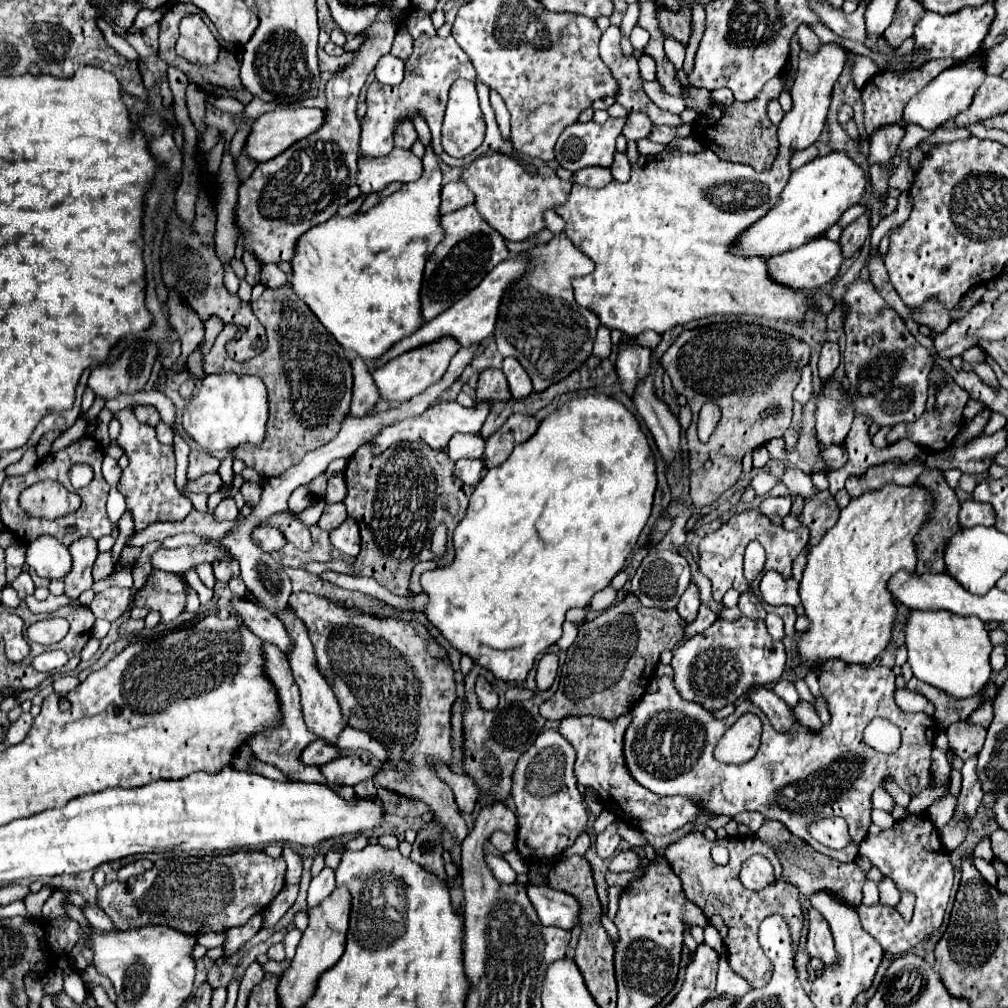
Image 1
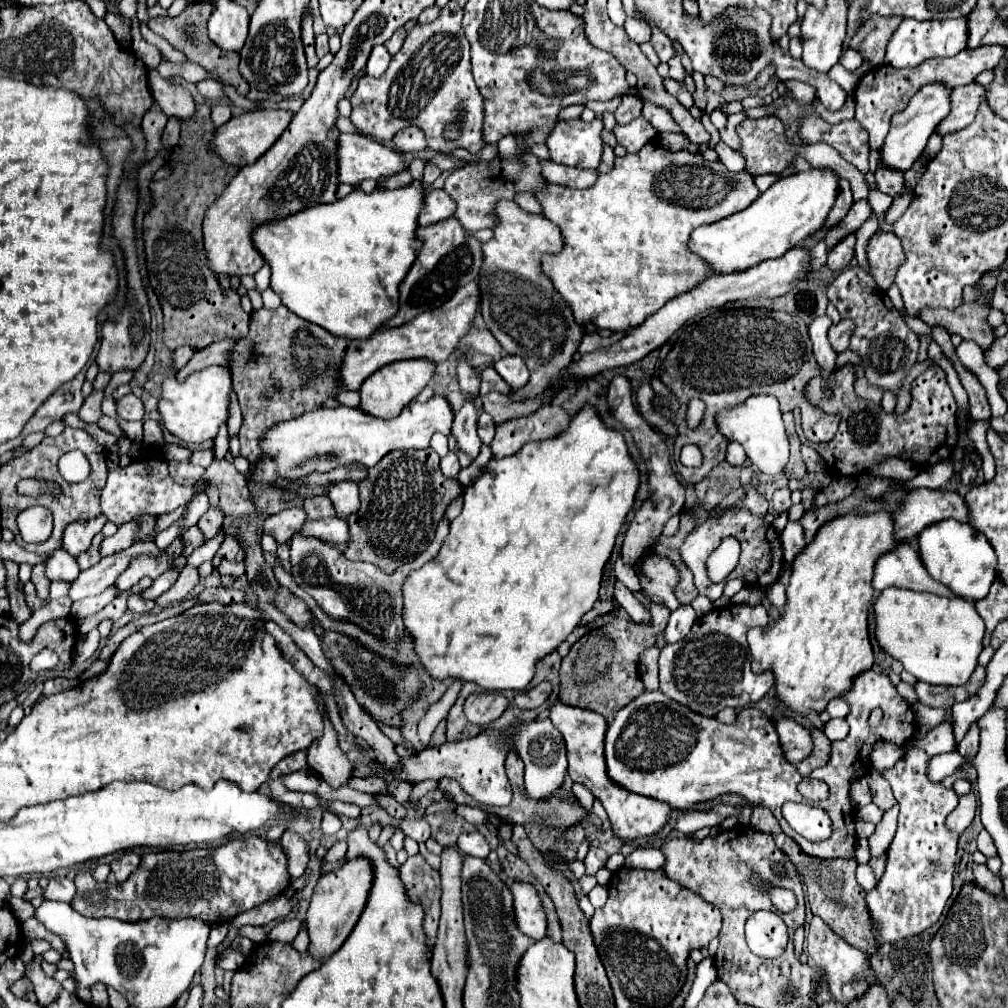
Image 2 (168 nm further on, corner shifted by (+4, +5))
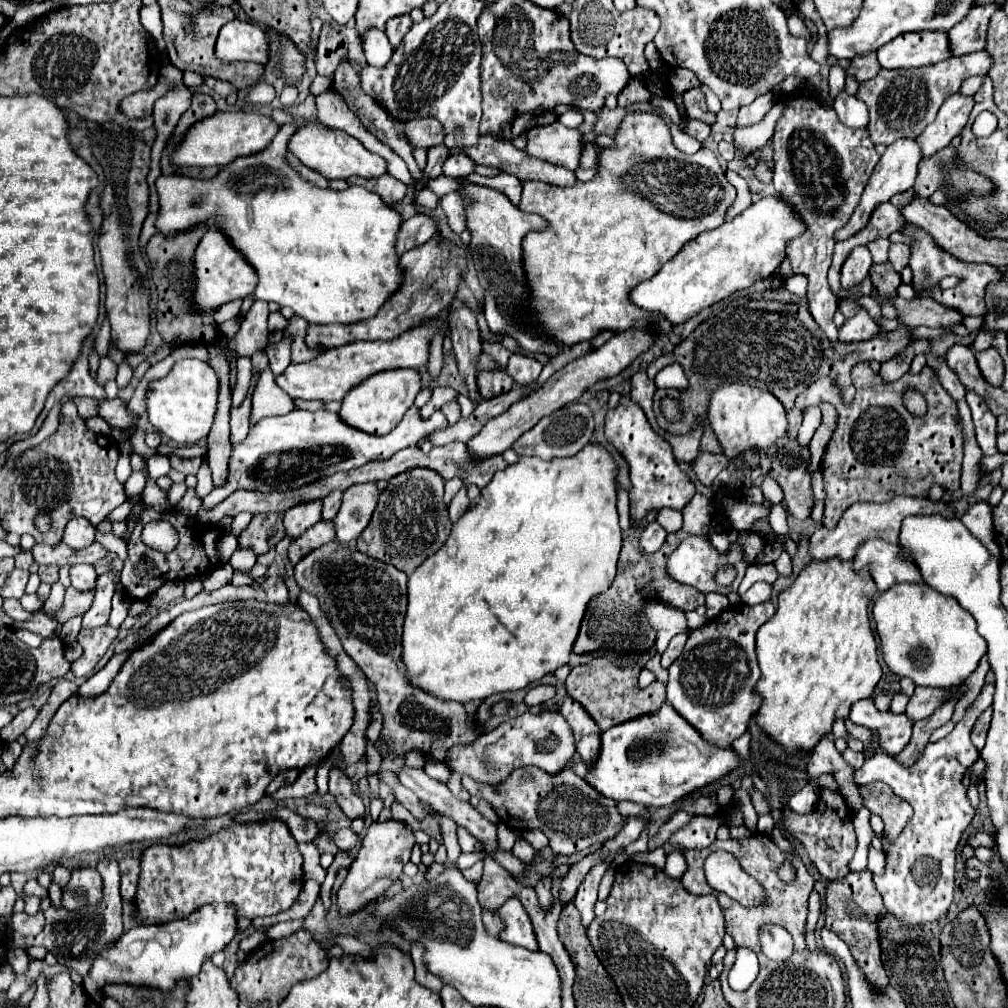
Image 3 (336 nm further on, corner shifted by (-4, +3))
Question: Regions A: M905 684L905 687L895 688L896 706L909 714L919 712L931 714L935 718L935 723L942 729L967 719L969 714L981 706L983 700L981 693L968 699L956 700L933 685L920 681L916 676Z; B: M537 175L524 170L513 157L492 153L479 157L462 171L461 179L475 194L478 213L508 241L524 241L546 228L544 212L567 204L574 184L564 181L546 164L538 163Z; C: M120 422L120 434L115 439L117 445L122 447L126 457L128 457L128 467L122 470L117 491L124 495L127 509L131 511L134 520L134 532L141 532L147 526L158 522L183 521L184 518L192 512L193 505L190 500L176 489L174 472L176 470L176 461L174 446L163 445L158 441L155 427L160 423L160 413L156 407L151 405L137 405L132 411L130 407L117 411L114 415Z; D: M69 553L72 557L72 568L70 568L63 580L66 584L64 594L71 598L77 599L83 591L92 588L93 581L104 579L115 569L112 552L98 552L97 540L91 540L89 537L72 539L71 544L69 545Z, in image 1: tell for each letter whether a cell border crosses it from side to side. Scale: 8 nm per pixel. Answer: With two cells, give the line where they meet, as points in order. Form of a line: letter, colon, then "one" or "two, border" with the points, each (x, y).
A: two, border (905, 687), (923, 694), (929, 700), (934, 707), (932, 715)
B: one
C: two, border (133, 411), (133, 414), (141, 422), (149, 424), (154, 428)
D: two, border (99, 552), (91, 566), (91, 576), (94, 580)

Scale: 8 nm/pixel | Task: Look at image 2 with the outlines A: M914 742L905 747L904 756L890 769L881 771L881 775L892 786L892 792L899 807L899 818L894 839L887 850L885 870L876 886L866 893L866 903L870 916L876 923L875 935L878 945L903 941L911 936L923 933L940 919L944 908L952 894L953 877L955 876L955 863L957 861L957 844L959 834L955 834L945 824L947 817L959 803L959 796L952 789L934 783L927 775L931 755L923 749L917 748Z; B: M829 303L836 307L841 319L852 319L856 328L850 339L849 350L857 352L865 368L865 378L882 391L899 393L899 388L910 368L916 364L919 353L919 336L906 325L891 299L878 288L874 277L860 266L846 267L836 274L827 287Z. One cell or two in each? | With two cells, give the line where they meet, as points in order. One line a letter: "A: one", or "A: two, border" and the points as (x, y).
A: one
B: one

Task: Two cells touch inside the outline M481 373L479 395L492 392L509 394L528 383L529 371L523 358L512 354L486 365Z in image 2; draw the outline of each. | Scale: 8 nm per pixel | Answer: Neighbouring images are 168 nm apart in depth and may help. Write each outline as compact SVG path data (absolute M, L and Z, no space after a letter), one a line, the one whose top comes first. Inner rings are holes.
M517 354L504 356L498 361L494 361L492 365L496 369L497 375L500 375L512 390L520 389L528 383L528 367L526 367L523 358Z
M486 365L481 373L481 385L479 395L484 395L492 392L509 394L512 393L512 388L509 387L509 384L505 383L501 379L500 375L497 375L496 369L493 368L493 365Z

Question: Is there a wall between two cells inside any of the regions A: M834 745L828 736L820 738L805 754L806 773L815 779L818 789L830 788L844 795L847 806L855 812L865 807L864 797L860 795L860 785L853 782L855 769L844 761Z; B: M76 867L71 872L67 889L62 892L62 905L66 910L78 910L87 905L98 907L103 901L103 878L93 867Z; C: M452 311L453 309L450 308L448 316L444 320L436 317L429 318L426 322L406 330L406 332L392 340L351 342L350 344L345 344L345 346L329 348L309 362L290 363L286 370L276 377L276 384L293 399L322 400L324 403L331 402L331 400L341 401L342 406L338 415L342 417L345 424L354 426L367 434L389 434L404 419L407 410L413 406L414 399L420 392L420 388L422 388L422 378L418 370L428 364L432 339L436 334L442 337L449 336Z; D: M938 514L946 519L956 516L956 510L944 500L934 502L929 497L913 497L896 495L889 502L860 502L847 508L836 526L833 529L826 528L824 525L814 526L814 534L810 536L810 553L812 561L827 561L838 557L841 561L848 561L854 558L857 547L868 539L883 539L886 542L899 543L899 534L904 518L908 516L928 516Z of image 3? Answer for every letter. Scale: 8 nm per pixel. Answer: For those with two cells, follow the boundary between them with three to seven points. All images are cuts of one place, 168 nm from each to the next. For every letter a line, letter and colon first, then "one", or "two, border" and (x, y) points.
A: two, border (814, 778), (828, 772), (834, 778), (840, 791)
B: one
C: two, border (417, 370), (414, 368), (397, 368), (373, 373), (352, 388), (340, 400)
D: one

